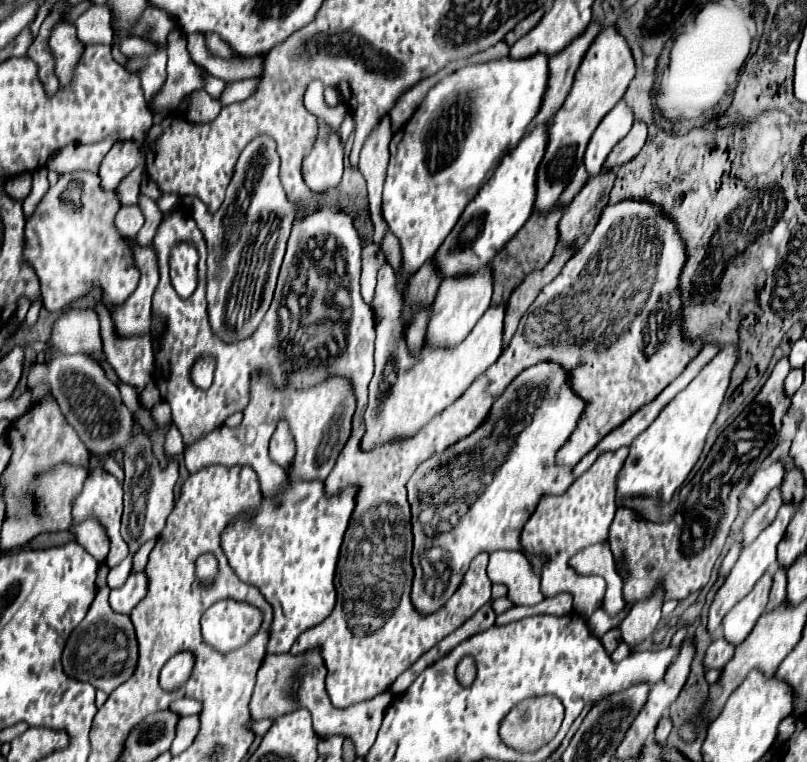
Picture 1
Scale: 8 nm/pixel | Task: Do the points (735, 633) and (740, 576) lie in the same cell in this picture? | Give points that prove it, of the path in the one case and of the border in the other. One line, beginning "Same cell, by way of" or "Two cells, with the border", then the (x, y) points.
Two cells, with the border (720, 634), (723, 618), (751, 592), (757, 580), (762, 578), (762, 575), (768, 569), (771, 569)

